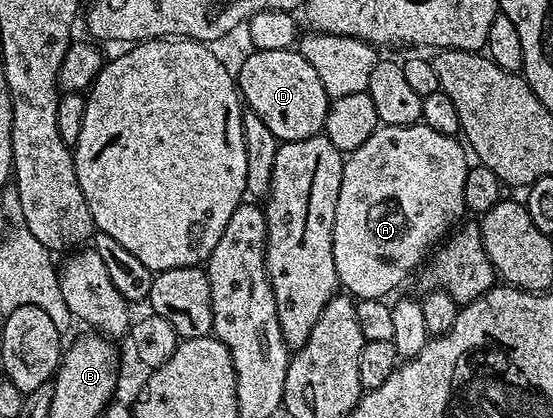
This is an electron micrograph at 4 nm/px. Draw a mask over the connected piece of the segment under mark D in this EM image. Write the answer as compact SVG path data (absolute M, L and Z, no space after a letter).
M251 50L239 72L237 68L237 87L244 105L273 130L280 142L304 140L323 132L329 99L321 78L302 51Z

